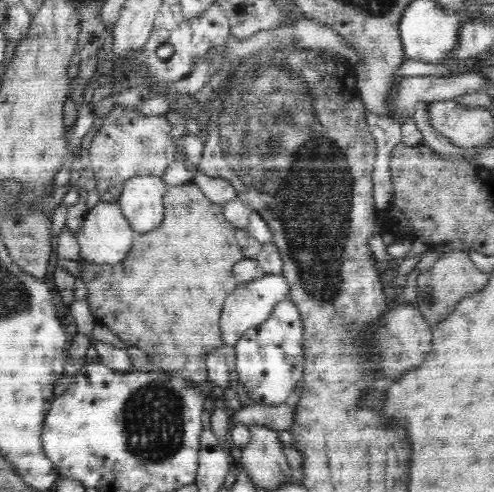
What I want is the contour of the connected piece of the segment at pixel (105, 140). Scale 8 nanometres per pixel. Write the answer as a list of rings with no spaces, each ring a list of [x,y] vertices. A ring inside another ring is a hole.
[[[115,105],[100,121],[101,127],[87,140],[84,156],[86,165],[94,172],[101,201],[117,200],[125,182],[134,176],[145,173],[162,176],[179,157],[174,139],[167,134],[171,126],[163,116],[139,116],[135,110]]]

